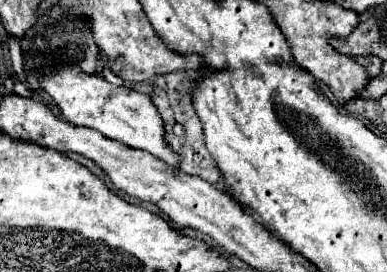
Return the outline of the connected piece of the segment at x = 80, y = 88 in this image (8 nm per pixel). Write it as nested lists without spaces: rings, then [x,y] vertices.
[[[77,69],[69,71],[57,71],[45,79],[41,79],[41,87],[53,97],[57,107],[61,109],[61,115],[71,125],[81,125],[99,131],[107,139],[119,141],[125,147],[149,151],[163,163],[167,163],[171,169],[179,171],[181,155],[173,151],[173,147],[167,143],[165,123],[149,99],[149,95],[139,93],[131,87],[113,85],[105,81],[101,75],[87,75]]]

